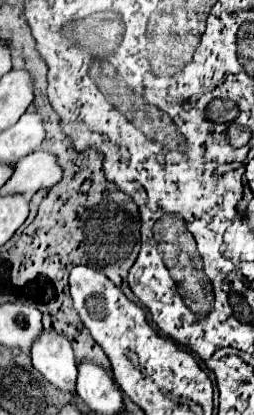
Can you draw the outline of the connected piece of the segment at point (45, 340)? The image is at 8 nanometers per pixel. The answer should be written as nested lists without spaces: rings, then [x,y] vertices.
[[[43,329],[31,345],[31,363],[61,391],[75,391],[77,363],[71,343],[61,333]]]

